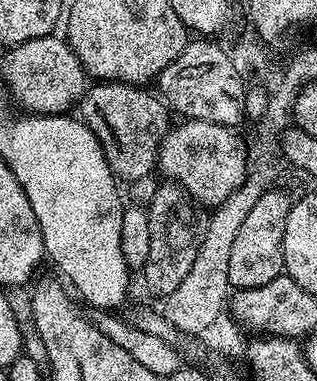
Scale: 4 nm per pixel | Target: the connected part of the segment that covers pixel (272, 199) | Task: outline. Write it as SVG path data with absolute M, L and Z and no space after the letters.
M268 190L262 194L251 209L235 237L231 247L231 258L228 259L228 279L234 289L267 286L271 278L285 272L283 258L283 234L287 230L287 214L294 202L292 195L278 190Z

